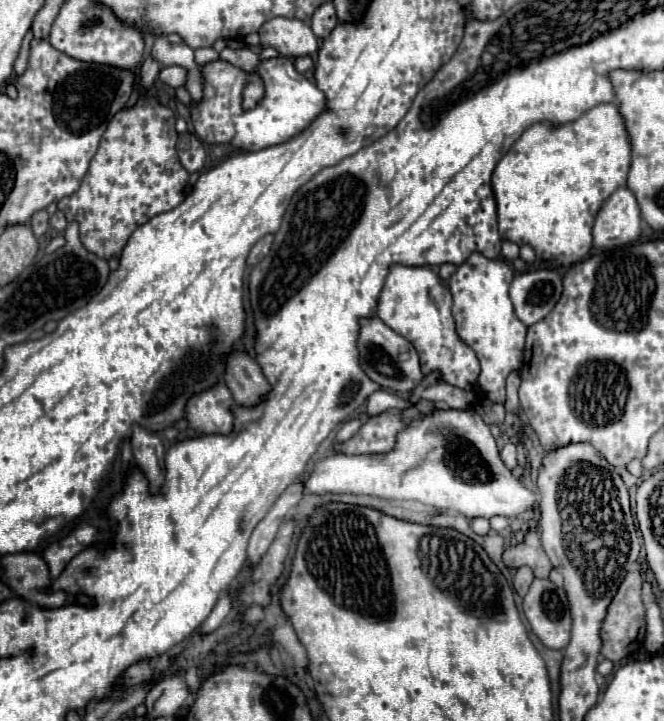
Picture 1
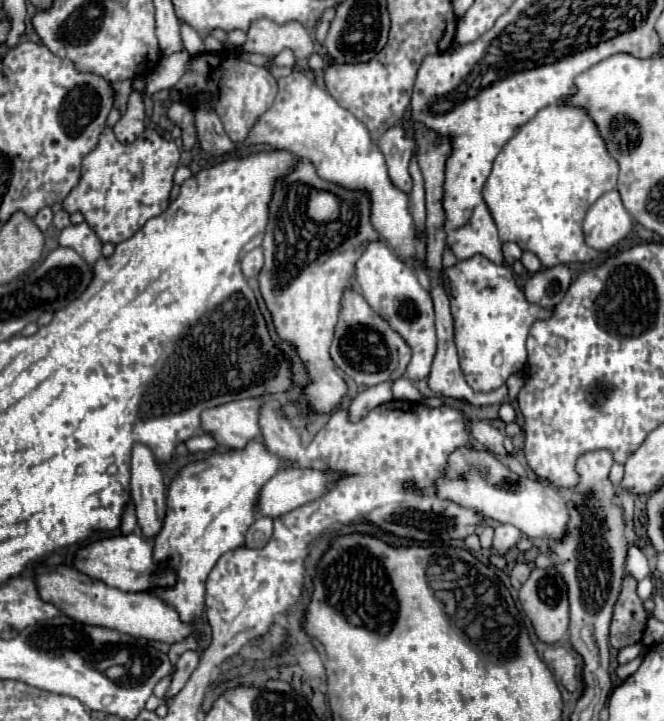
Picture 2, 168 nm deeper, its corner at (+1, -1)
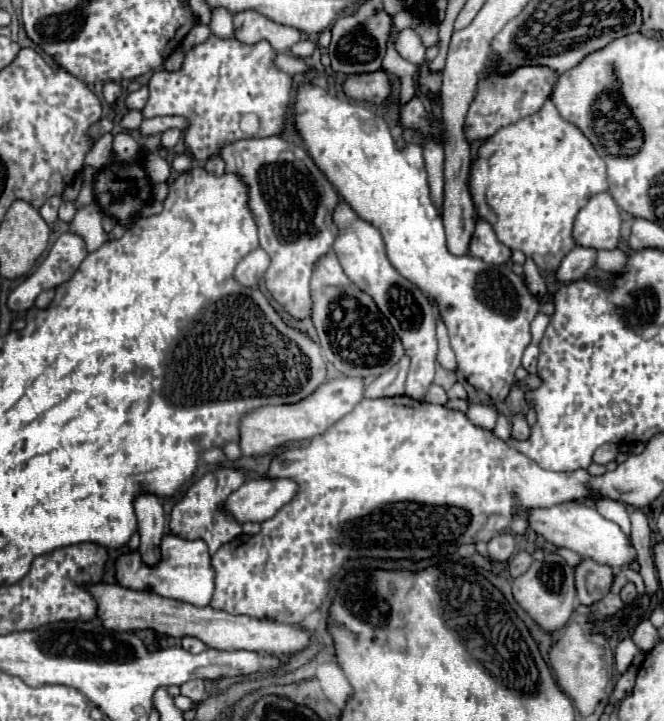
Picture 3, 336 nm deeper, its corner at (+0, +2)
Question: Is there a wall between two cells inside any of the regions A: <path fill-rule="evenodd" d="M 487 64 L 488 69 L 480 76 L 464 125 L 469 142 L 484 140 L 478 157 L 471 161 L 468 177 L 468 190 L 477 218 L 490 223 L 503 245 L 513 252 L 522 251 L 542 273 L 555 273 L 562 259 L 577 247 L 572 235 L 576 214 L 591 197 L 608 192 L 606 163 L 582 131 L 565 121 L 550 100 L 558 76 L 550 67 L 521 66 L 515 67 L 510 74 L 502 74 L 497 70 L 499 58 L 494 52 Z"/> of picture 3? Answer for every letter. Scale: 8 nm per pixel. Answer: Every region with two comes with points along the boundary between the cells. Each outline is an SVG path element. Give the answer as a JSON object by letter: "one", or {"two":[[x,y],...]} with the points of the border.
{"A":{"two":[[549,100],[535,112],[515,122],[500,126],[484,140]]}}

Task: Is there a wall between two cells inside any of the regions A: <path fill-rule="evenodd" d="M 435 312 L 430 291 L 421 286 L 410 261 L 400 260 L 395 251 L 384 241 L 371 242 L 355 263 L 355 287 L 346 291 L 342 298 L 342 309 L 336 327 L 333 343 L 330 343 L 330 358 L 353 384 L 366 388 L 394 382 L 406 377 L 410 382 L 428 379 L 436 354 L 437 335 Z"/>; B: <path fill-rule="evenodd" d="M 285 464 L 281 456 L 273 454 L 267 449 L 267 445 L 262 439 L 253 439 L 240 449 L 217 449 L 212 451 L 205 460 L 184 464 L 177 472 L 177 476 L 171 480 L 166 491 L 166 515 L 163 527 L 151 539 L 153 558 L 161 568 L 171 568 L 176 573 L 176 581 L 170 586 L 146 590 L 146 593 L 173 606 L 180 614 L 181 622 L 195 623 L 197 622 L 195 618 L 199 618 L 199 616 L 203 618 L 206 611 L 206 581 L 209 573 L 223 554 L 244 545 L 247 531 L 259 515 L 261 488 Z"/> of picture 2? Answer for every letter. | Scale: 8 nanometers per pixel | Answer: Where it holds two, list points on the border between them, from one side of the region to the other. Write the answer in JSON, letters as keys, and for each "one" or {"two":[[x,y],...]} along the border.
{"A":{"two":[[355,286],[364,300],[408,345],[411,357],[404,371],[404,376]]},"B":"one"}

